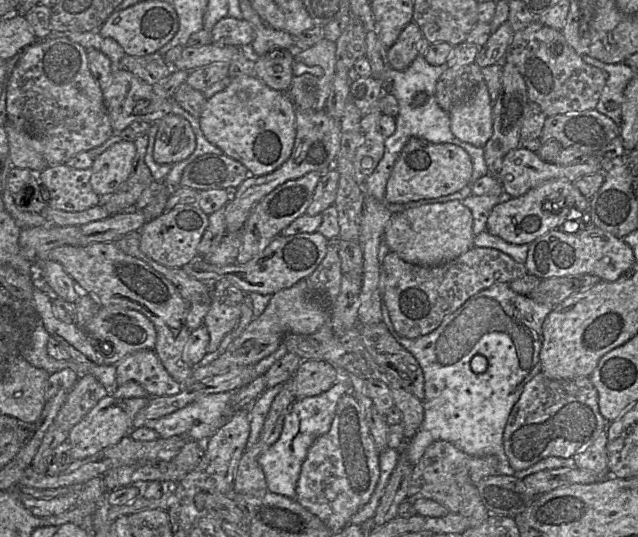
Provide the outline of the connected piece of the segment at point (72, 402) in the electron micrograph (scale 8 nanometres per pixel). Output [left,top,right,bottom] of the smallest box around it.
[31,374,110,474]

